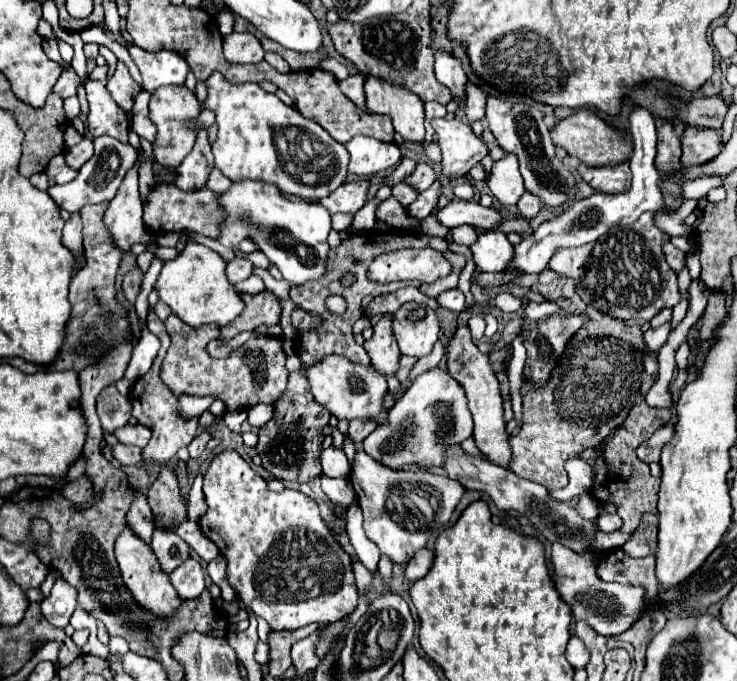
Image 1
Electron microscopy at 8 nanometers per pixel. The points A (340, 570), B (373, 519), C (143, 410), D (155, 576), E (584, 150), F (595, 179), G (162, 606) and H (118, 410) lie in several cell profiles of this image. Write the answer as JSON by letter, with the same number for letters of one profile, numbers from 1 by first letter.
{"A":1,"B":2,"C":3,"D":4,"E":5,"F":6,"G":4,"H":7}

